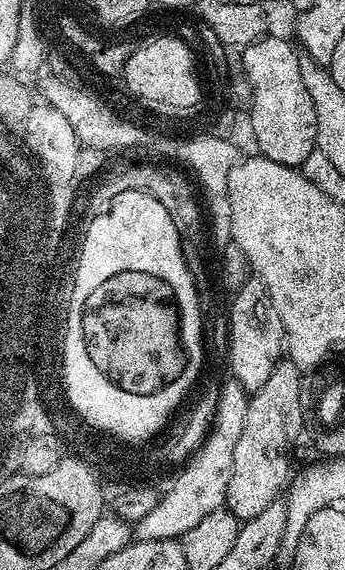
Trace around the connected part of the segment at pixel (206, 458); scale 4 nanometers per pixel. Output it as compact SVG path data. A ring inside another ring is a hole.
M233 381L221 384L218 404L216 405L214 420L203 440L202 445L179 470L174 484L163 490L158 497L158 504L146 517L136 524L138 539L156 541L157 539L181 540L192 525L204 521L208 513L223 510L226 494L228 493L229 477L232 473L233 454L236 441L243 432L244 419L247 416L251 396L248 392Z

